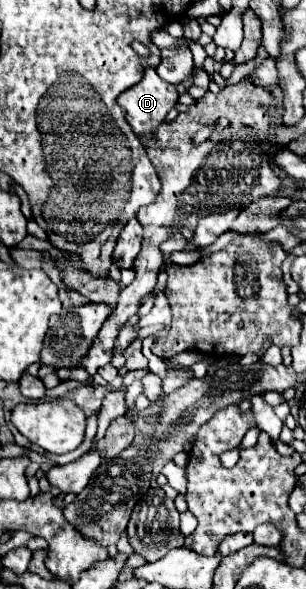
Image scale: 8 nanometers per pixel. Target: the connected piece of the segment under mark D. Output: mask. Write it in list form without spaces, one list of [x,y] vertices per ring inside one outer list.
[[[146,67],[144,79],[118,97],[118,105],[126,111],[126,119],[134,133],[150,135],[170,109],[178,103],[178,91],[172,83],[158,77],[152,67]]]

